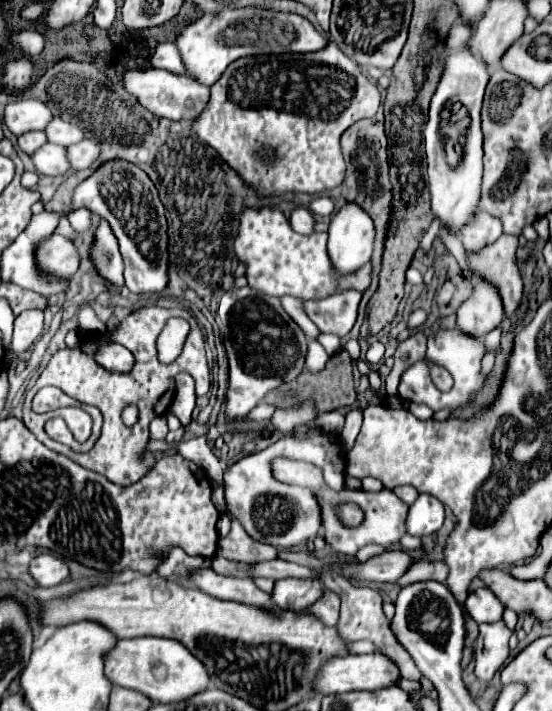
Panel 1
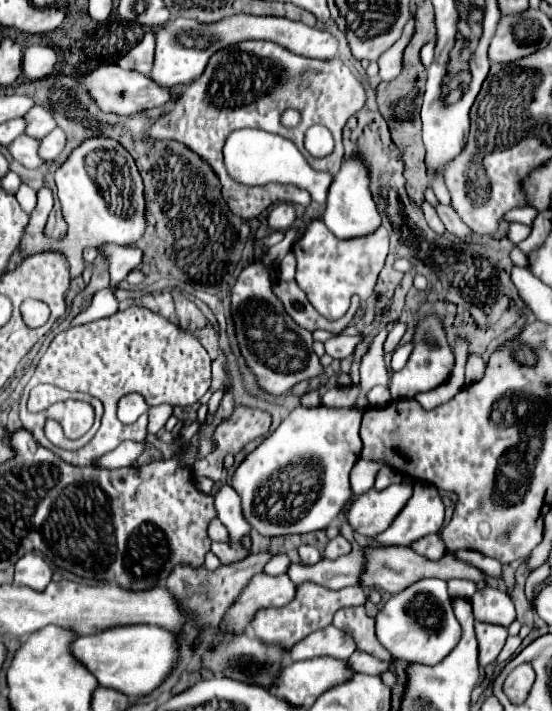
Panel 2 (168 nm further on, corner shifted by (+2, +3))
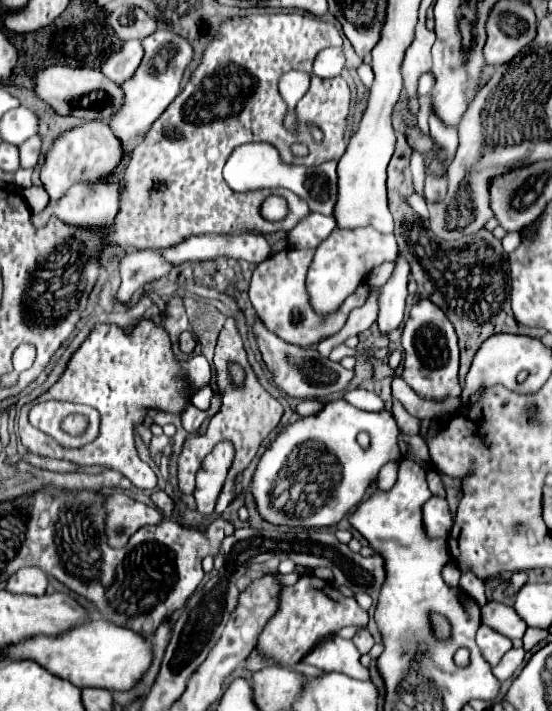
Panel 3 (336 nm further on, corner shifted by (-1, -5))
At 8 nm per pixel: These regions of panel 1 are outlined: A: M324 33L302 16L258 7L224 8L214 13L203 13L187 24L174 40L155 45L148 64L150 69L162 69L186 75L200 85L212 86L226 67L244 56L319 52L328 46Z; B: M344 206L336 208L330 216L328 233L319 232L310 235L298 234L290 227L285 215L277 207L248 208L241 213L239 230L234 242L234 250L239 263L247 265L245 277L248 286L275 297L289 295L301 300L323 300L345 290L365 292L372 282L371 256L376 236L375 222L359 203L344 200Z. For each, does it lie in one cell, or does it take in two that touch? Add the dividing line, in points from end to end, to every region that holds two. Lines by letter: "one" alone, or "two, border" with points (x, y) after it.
A: two, border (173, 40), (172, 42), (180, 56), (184, 73)
B: two, border (328, 232), (326, 240), (327, 253), (331, 263), (339, 272), (351, 272), (369, 261)

